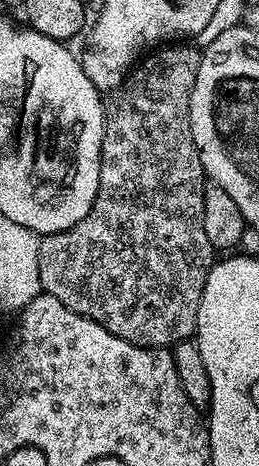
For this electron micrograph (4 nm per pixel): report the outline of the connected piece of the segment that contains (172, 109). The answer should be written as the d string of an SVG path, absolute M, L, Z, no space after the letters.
M171 43L166 47L156 48L150 55L144 56L120 80L117 88L110 90L105 101L101 171L99 172L97 199L93 203L89 215L85 215L85 219L81 219L73 227L39 237L40 290L61 299L61 303L65 303L65 307L101 323L101 327L105 327L113 335L146 349L173 347L179 341L194 338L197 327L197 311L201 303L201 295L205 291L207 272L211 270L212 265L217 260L217 250L209 243L209 235L205 235L205 191L207 185L205 184L201 155L197 151L197 143L193 139L191 120L189 119L189 99L193 95L193 83L197 83L197 71L202 58L202 52L198 48L195 50L191 43Z

